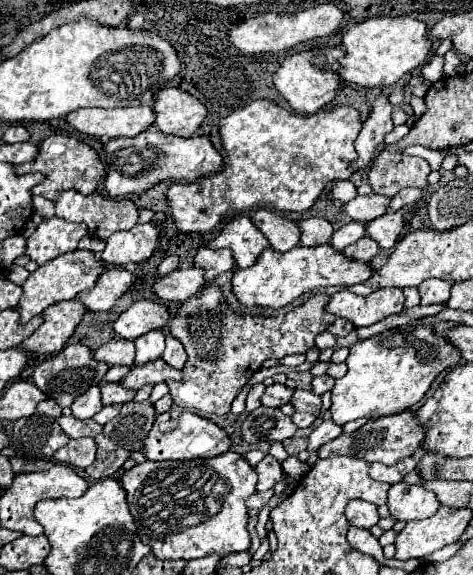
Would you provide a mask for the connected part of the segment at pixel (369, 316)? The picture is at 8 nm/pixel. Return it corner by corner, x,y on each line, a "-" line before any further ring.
342,289
338,293
334,293
326,305
326,311
336,315
336,317
344,317
350,319
354,323
354,327
368,327
376,321
386,319
388,315
394,313
402,313
404,305
404,295
402,289
376,289
366,297
354,295
348,289

